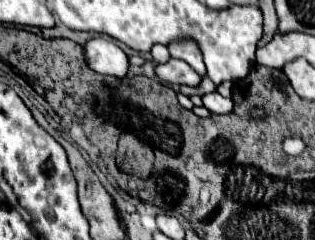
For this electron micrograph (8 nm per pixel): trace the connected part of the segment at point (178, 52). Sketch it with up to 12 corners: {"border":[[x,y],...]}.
{"border":[[188,39],[168,45],[172,57],[190,63],[202,77],[200,47]]}

